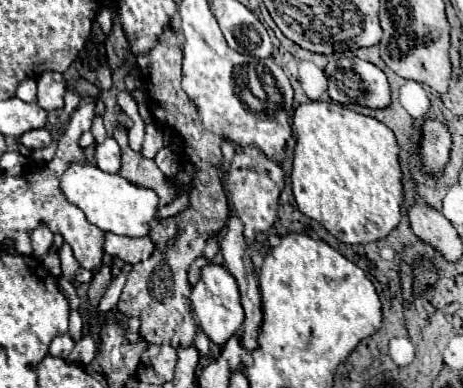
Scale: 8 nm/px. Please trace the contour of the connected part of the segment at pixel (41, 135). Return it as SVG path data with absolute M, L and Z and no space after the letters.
M35 128L35 130L25 132L19 140L21 140L21 144L23 144L25 148L29 148L29 150L41 150L41 148L49 146L53 138L51 138L51 132L49 132L47 128Z

